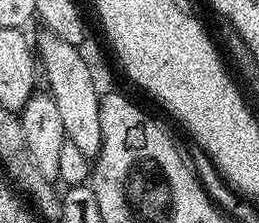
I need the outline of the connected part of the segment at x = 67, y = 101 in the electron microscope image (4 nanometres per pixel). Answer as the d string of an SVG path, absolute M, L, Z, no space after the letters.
M47 32L41 33L40 39L35 39L34 50L42 67L42 78L48 81L47 93L52 95L54 104L58 104L58 112L62 119L64 137L76 145L82 156L89 160L95 159L100 153L102 144L102 120L100 119L101 91L96 91L96 78L83 58L81 47L66 44L58 36Z

